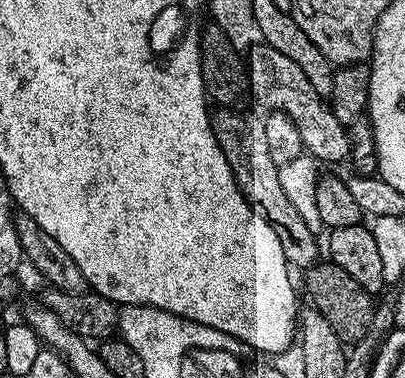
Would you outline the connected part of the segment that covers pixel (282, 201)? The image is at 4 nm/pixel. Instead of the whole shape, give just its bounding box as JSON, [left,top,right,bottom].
[211,109,321,268]

